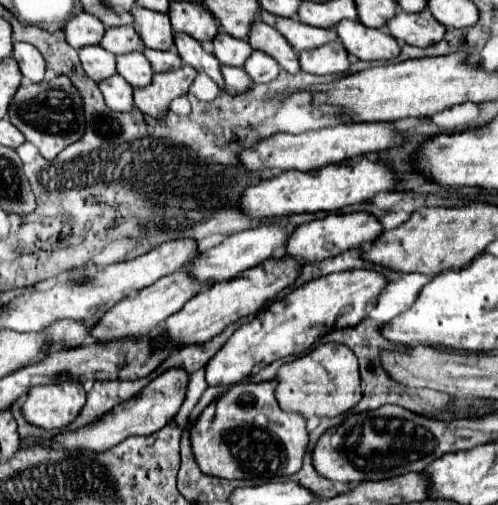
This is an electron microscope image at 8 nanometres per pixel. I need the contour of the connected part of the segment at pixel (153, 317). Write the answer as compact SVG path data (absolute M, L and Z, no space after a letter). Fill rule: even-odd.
M178 270L174 274L168 274L168 276L160 278L158 282L154 282L152 286L140 290L136 296L124 298L116 306L112 306L102 316L102 320L94 326L94 338L98 342L110 342L114 338L124 338L124 336L144 336L144 334L148 334L148 330L158 328L160 322L164 322L166 318L170 318L172 314L182 310L182 306L190 298L194 298L200 290L210 288L210 286L212 286L210 282L196 280L188 270Z

